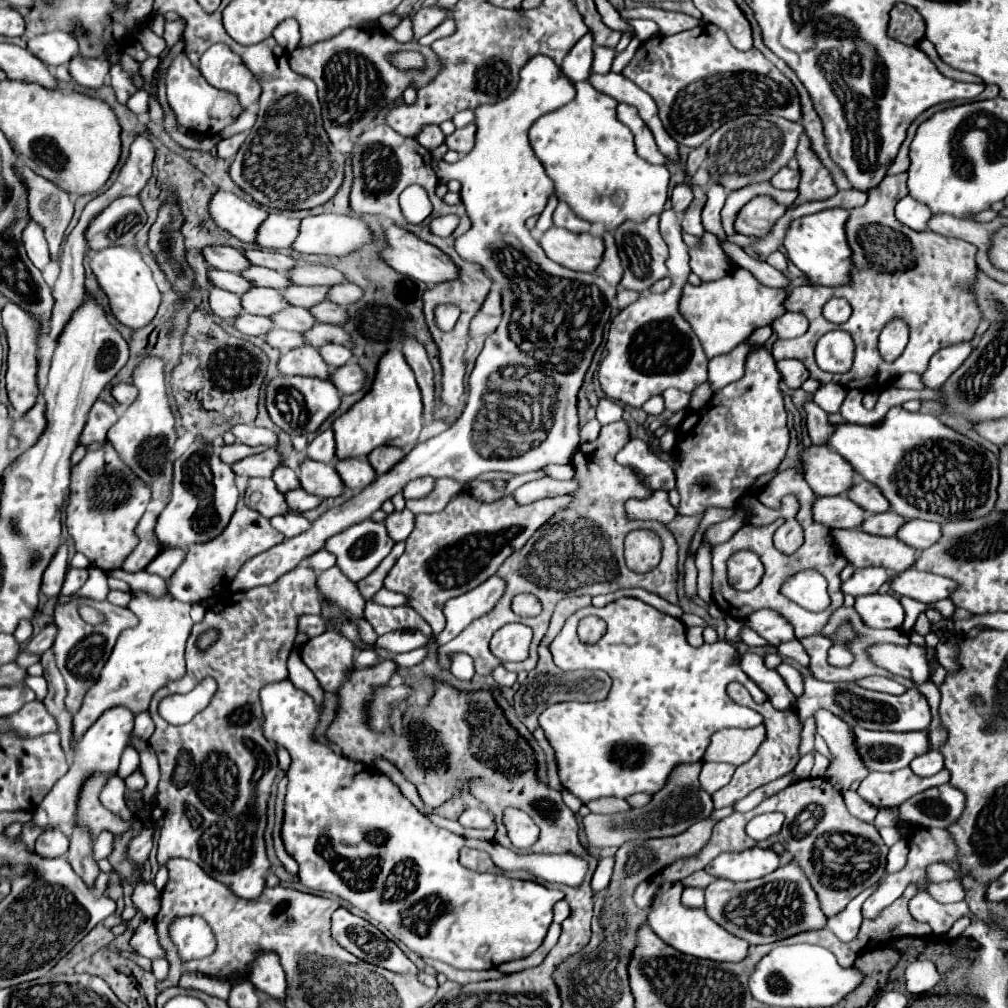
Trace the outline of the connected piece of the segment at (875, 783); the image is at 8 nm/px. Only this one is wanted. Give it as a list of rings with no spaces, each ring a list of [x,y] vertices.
[[[901,768],[889,774],[871,772],[865,780],[861,780],[857,794],[875,808],[899,808],[911,796],[935,788],[949,782],[949,770],[943,768],[935,776],[919,778],[909,772],[909,768]]]

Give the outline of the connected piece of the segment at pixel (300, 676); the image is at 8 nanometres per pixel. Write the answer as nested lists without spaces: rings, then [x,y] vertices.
[[[293,650],[291,656],[289,656],[289,680],[299,688],[299,690],[305,690],[317,704],[317,708],[321,710],[323,708],[323,688],[319,684],[319,680],[313,676],[313,672],[305,666],[305,662],[301,660],[301,654],[299,650]]]

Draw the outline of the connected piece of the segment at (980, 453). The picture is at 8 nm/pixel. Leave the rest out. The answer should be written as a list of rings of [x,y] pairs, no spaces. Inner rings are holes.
[[[895,406],[887,412],[887,416],[873,426],[859,424],[839,424],[829,438],[829,446],[837,450],[845,460],[849,460],[857,474],[865,480],[873,482],[881,488],[885,498],[891,502],[891,510],[905,518],[921,518],[931,520],[941,526],[957,520],[975,520],[985,518],[997,502],[997,486],[999,486],[999,470],[997,456],[969,440],[967,436],[955,432],[953,428],[941,424],[931,414],[907,412],[901,406]]]

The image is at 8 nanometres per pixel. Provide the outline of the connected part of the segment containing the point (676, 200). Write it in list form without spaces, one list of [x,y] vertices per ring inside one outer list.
[[[679,184],[679,186],[675,186],[675,190],[673,190],[673,194],[671,194],[671,202],[673,202],[673,210],[675,212],[685,212],[687,208],[689,208],[689,204],[693,202],[693,192],[691,192],[691,188],[687,186],[687,184]]]

